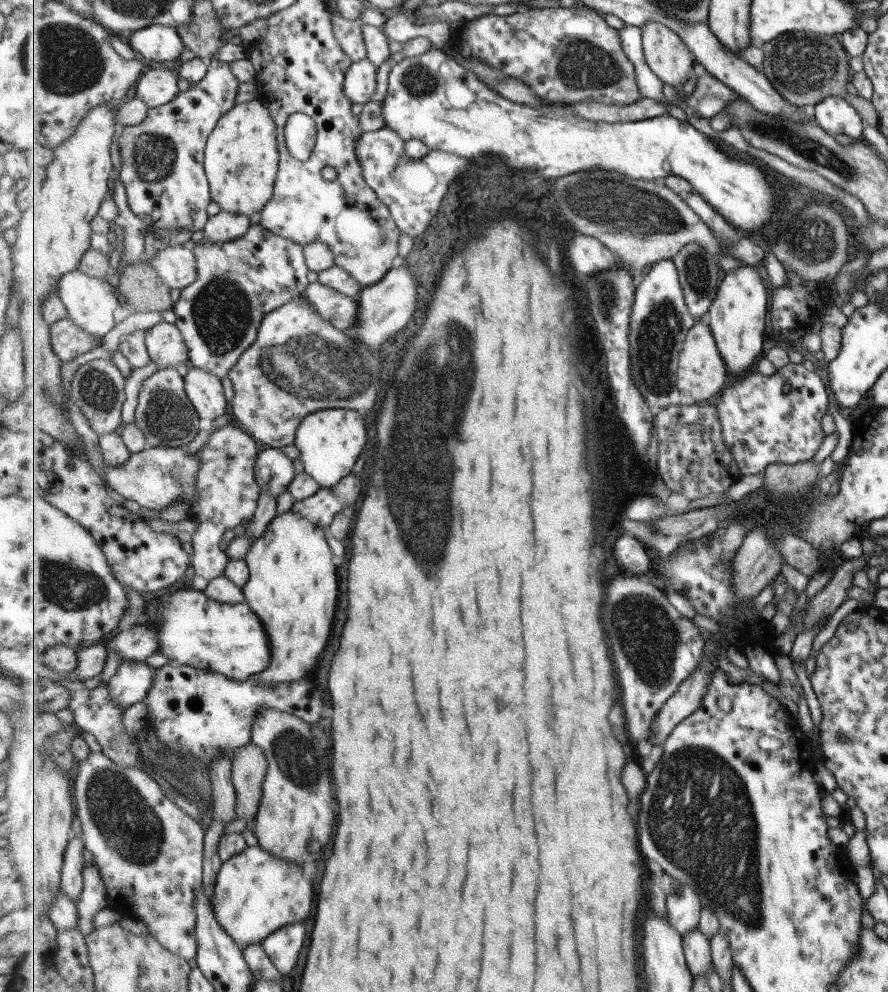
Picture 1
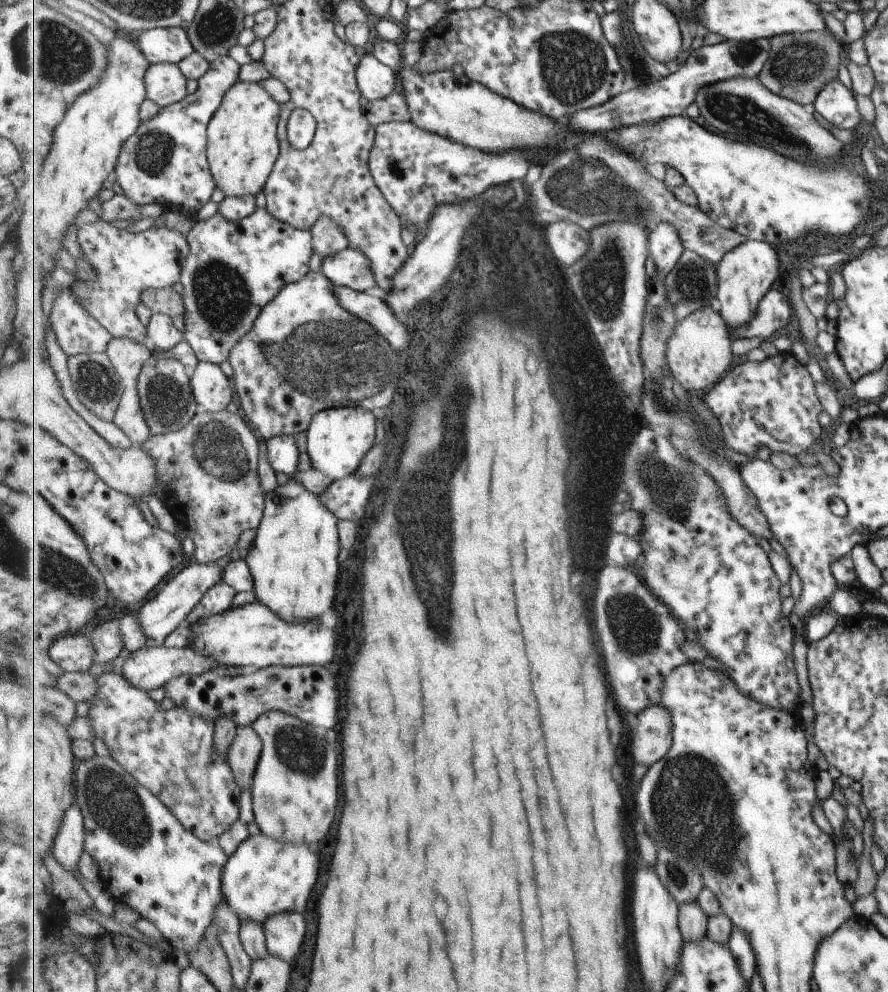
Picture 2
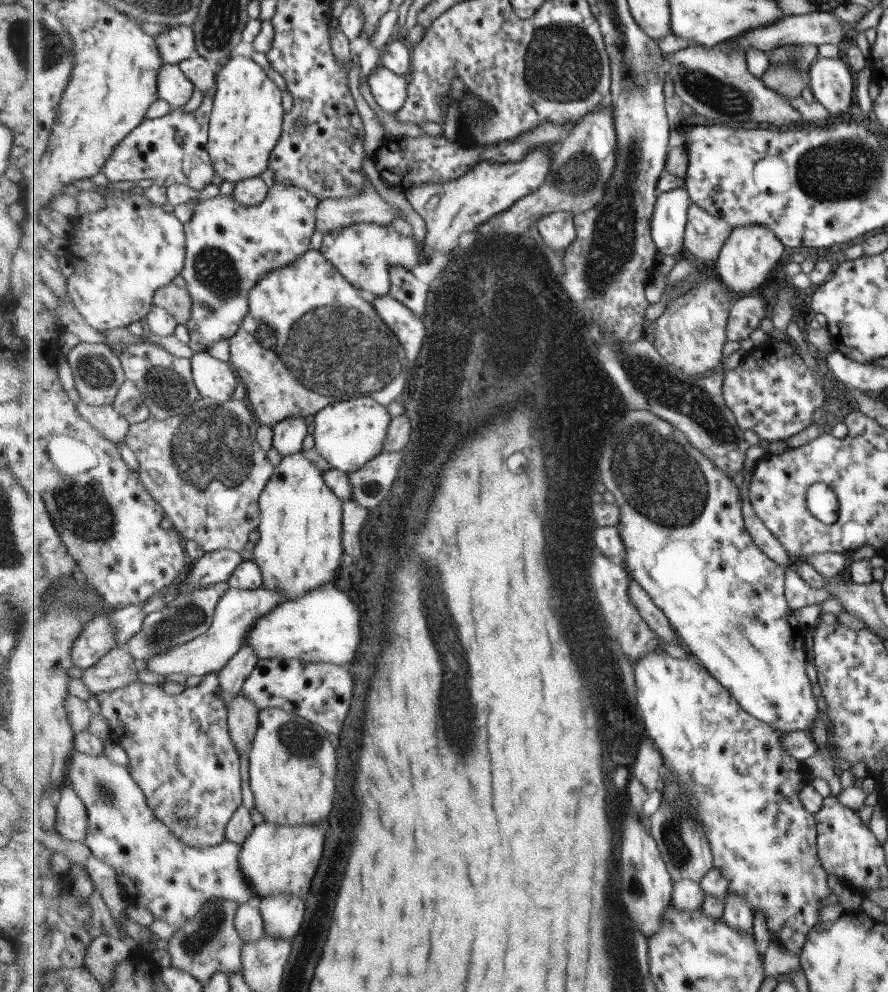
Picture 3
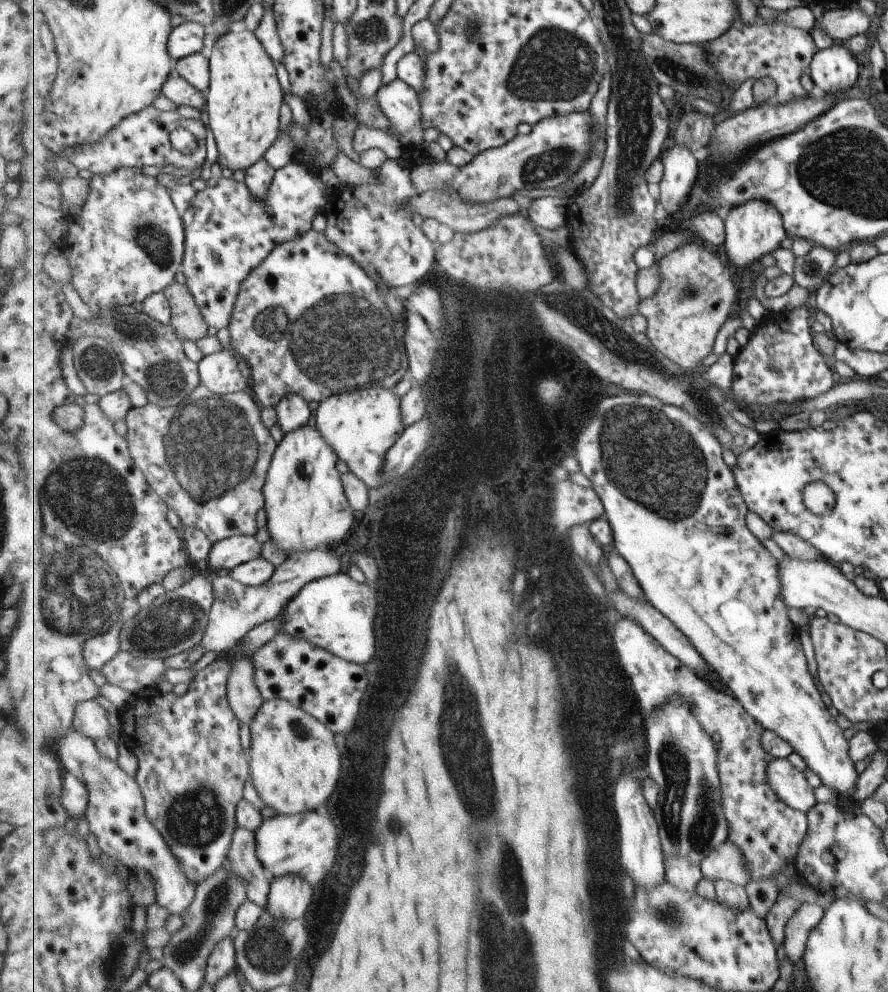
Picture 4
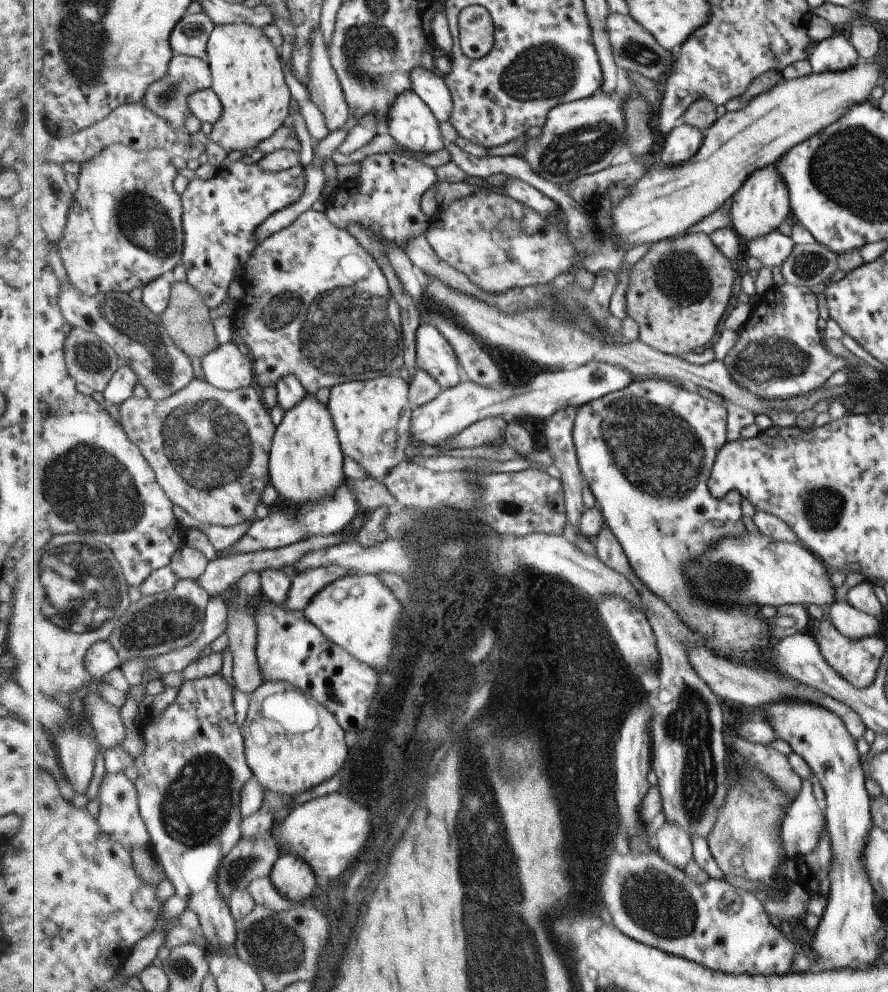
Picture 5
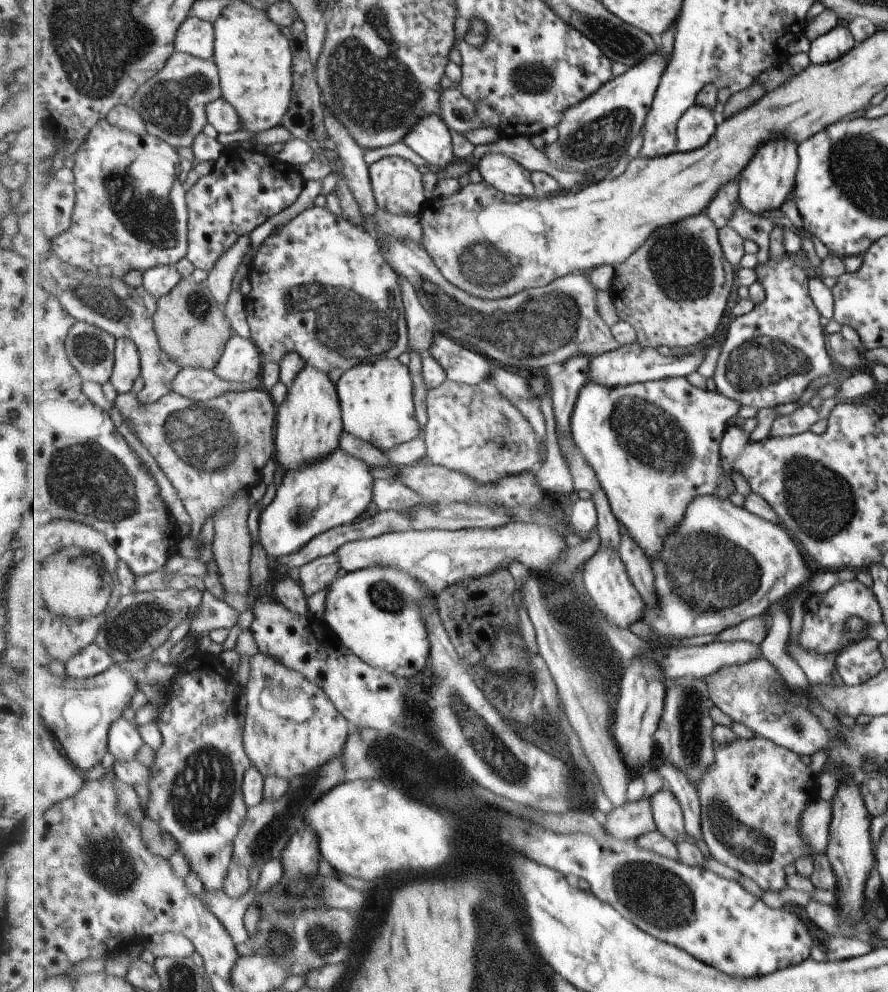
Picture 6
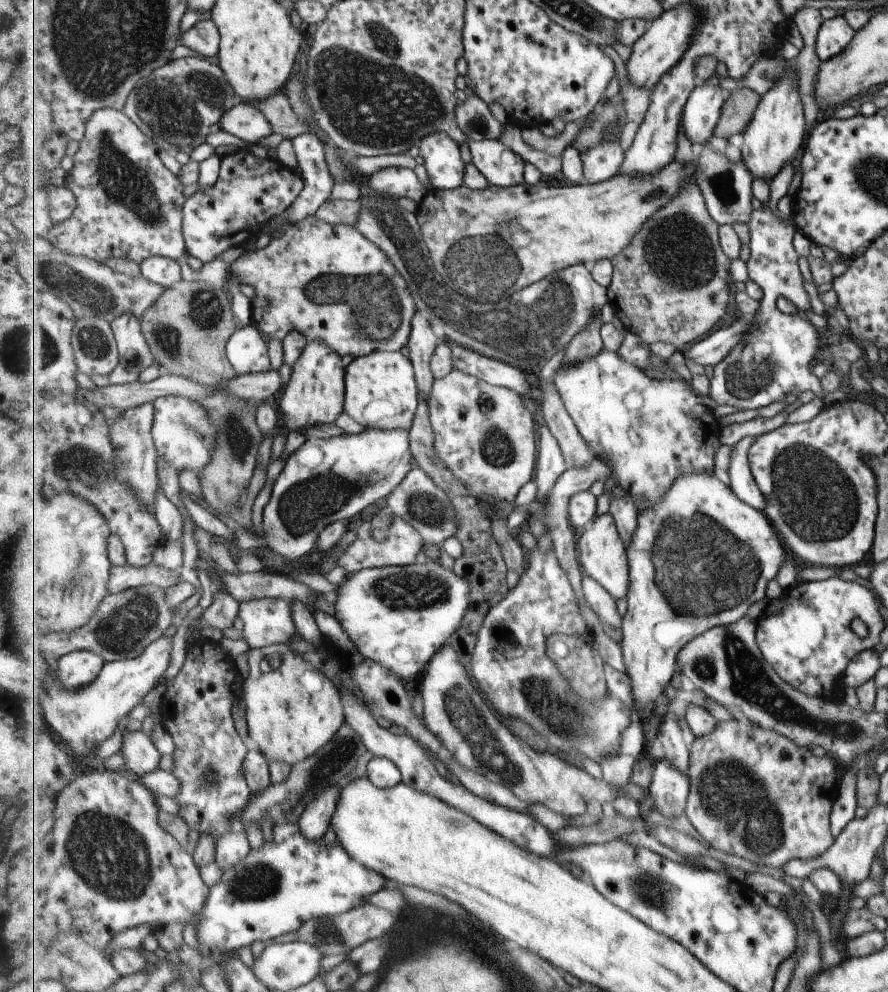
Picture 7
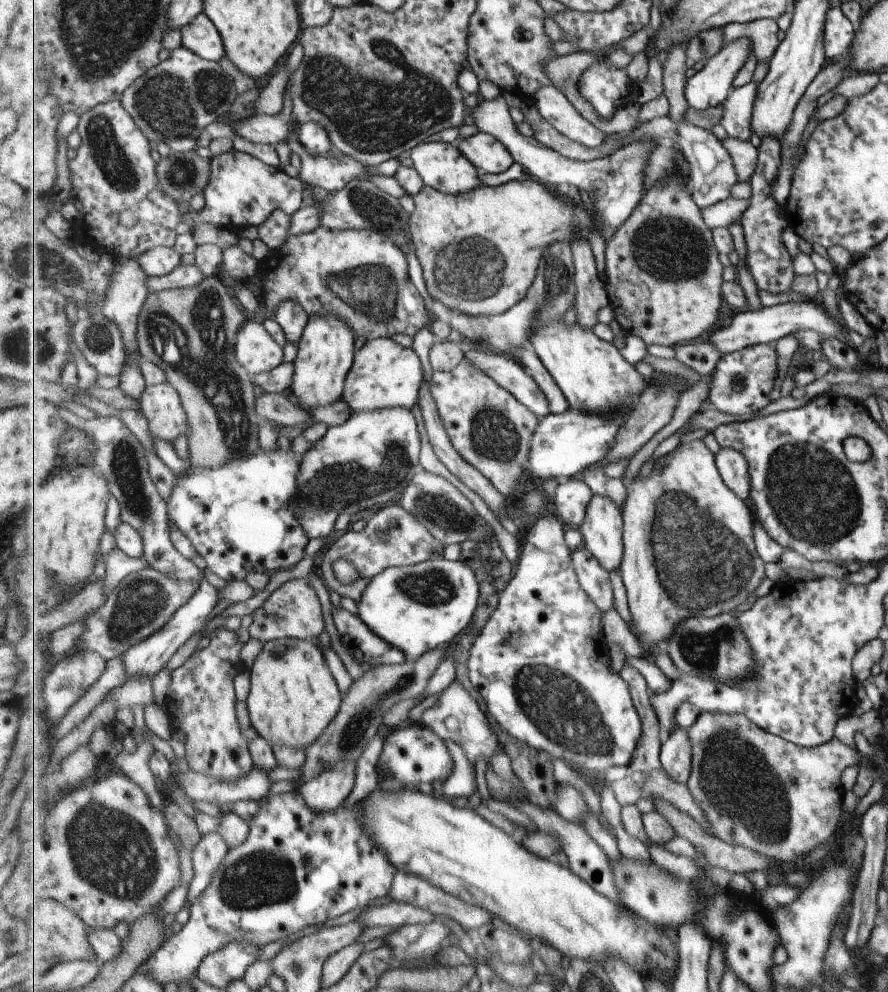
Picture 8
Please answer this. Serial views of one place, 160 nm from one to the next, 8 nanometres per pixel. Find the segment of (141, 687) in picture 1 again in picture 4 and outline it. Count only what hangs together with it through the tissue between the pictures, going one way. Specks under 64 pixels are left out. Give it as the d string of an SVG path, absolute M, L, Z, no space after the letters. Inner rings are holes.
M321 548L291 555L281 565L277 567L273 578L263 586L246 586L239 582L230 574L217 576L213 580L214 586L214 606L209 625L201 642L204 654L218 654L218 656L230 656L242 641L249 636L251 630L262 626L265 622L279 617L286 606L298 596L302 590L314 580L334 575L341 570L339 558L331 548Z

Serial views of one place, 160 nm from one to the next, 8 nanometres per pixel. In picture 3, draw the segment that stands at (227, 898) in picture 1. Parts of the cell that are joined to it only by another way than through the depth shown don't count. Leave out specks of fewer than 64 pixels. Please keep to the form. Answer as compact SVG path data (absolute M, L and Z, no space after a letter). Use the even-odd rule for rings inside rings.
M264 821L242 844L240 856L242 872L257 894L256 901L269 895L285 894L307 898L311 882L321 864L321 850L325 848L325 834L315 826L274 825Z

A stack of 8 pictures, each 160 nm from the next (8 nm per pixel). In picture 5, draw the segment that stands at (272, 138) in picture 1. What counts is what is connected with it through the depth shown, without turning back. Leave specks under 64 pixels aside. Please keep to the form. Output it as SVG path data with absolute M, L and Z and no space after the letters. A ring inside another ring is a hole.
M249 23L216 26L210 36L208 55L207 61L213 77L212 89L219 95L224 108L222 117L214 126L211 126L209 136L227 153L239 150L244 154L249 148L255 148L259 142L277 134L281 126L285 126L283 122L289 116L291 97L294 97L290 84L287 83L285 63L281 58L279 48L274 46L266 32L261 30L261 27Z

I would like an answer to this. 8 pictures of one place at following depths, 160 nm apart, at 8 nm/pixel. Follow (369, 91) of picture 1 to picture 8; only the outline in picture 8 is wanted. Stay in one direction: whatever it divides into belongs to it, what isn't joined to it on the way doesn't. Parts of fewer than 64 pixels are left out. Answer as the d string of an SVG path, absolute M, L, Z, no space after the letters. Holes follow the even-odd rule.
M427 142L410 151L410 158L414 168L423 178L426 186L435 188L438 192L447 195L461 195L471 190L477 190L483 185L482 174L475 167L458 146L447 144L447 142Z

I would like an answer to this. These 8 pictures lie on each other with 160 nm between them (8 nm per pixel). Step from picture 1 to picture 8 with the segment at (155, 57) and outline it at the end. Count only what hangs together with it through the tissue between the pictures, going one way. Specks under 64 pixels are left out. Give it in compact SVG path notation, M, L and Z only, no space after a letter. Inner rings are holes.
M199 14L181 31L182 43L203 59L219 62L227 56L226 44L218 27L204 14Z

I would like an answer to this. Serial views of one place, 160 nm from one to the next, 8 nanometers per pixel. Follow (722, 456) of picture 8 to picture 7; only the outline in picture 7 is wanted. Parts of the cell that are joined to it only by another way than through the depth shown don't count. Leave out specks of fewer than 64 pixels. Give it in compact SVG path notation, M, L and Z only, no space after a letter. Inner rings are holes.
M747 435L732 447L729 480L731 480L731 488L743 502L765 512L767 501L753 476L749 460L750 448L756 443L757 439L757 435Z

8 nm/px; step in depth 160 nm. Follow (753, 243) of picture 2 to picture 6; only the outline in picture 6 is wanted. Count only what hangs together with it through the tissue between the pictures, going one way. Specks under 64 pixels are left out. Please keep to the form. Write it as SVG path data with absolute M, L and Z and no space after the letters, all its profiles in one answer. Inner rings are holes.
M781 136L761 145L758 153L740 174L738 201L745 210L751 211L751 214L762 216L765 212L779 210L785 200L791 198L791 188L794 188L793 174L796 174L795 168L798 168L798 156L795 156L793 141Z

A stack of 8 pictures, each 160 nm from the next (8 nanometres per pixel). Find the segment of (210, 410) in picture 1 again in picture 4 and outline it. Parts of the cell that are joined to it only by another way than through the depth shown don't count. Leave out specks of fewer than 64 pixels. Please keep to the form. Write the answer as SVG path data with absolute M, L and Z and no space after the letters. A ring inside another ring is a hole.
M230 348L204 356L198 363L202 384L220 397L250 388L251 379L241 374L238 359Z

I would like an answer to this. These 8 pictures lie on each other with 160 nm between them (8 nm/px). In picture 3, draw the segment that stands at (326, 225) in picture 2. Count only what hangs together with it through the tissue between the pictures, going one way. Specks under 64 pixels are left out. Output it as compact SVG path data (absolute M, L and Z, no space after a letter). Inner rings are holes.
M365 174L365 188L359 194L342 199L327 199L319 204L319 226L323 236L363 223L389 226L397 216Z

